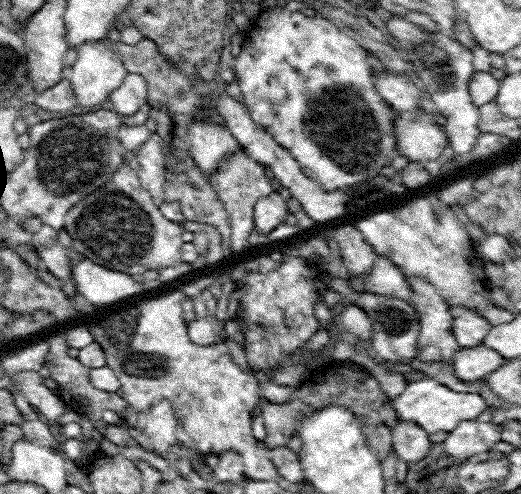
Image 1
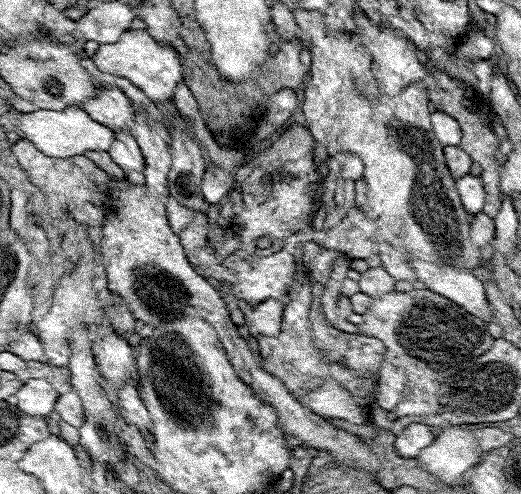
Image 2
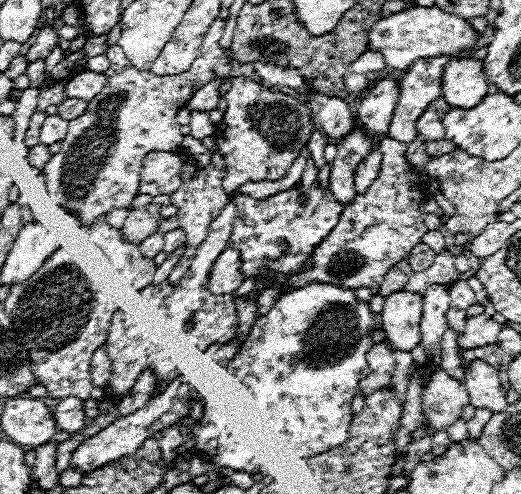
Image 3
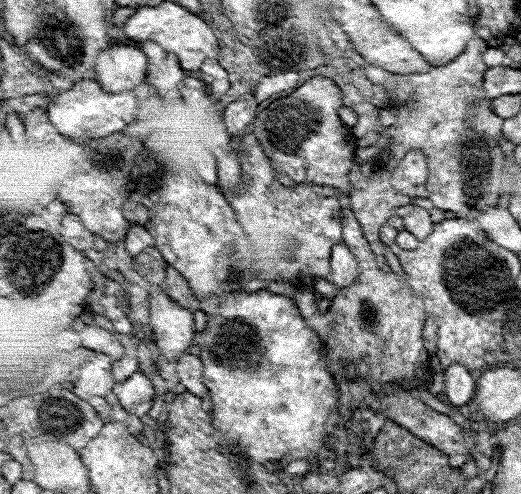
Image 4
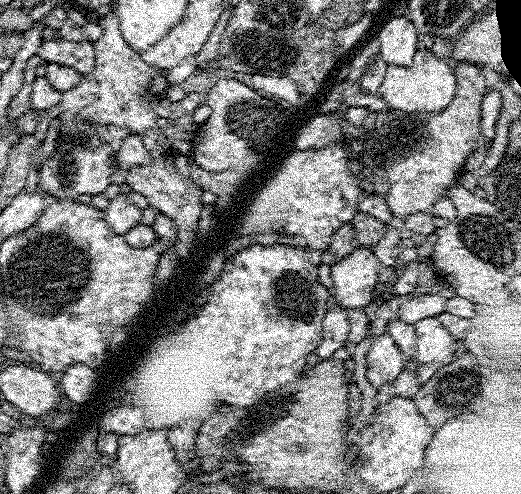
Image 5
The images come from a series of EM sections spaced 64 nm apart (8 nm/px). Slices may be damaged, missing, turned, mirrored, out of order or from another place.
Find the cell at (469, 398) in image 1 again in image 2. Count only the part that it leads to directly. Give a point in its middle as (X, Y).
(154, 69)

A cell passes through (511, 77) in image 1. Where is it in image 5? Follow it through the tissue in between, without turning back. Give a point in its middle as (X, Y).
(434, 343)

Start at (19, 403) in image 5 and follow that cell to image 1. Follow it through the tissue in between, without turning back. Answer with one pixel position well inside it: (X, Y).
(96, 69)

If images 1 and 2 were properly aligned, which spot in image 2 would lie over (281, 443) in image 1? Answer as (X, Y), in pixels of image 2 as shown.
(287, 45)

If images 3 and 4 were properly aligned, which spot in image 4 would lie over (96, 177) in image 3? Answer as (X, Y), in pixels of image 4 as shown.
(460, 178)

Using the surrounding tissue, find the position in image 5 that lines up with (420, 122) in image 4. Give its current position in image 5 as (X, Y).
(137, 109)

